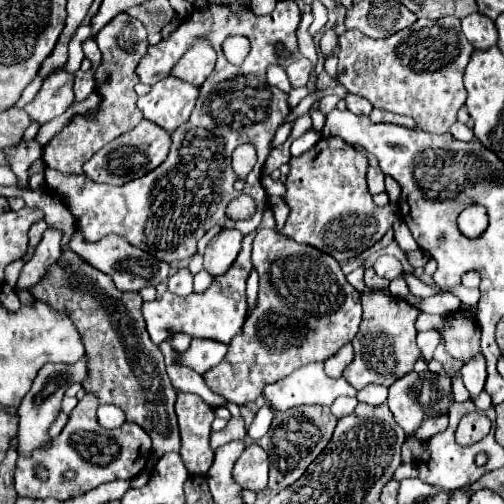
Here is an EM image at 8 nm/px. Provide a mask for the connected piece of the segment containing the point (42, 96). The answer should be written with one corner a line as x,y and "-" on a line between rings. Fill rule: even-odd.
65,67
49,73
37,97
25,107
31,119
43,125
65,113
65,109
75,99
73,81
75,81
75,73
69,73

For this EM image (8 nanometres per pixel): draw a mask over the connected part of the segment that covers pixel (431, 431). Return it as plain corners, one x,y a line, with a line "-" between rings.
447,417
429,419
429,421
425,421
425,423
423,423
423,427
419,427
417,435
413,435
413,437
427,439
427,437
431,437
431,435
435,435
435,433
441,433
441,431
445,431
445,427
447,427

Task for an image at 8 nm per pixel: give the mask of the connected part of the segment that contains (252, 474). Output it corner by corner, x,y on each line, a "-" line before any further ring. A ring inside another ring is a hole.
259,445
245,447
241,457
235,461
233,479
243,489
261,493
267,487
267,475
269,475
267,451
263,447
259,447

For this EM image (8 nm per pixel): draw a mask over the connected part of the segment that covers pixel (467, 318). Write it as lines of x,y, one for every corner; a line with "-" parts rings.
463,309
449,315
425,315
417,319
417,329
435,329
441,333
445,351
459,363
469,363
479,353
481,331
473,315
465,315

